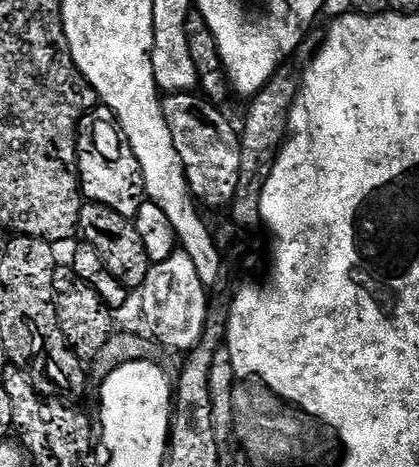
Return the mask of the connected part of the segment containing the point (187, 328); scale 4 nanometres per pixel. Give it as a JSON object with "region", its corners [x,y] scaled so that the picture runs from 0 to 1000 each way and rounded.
{"region":[[[422,533],[396,557],[365,565],[332,630],[344,681],[363,704],[363,724],[411,754],[446,754],[477,734],[501,662],[499,623],[482,608],[482,600],[473,600],[463,557],[453,557],[444,537]]]}

